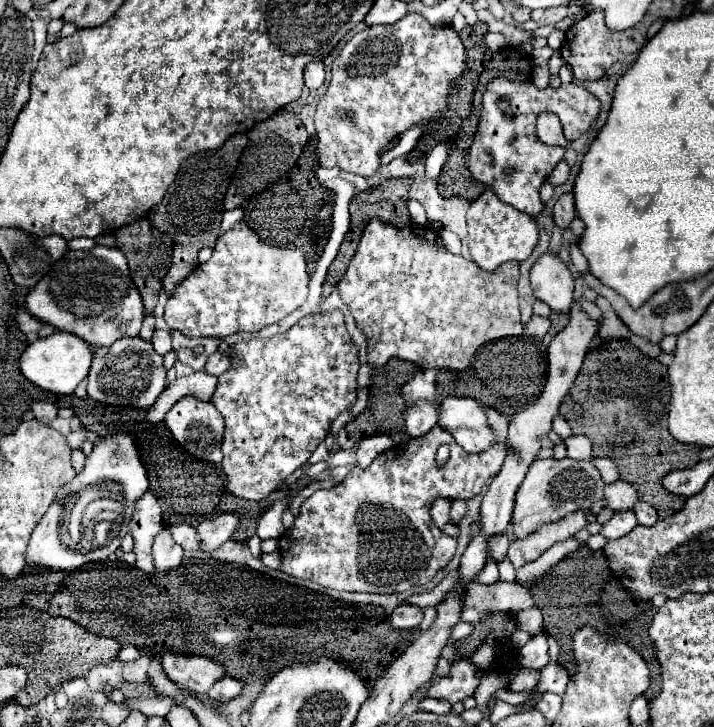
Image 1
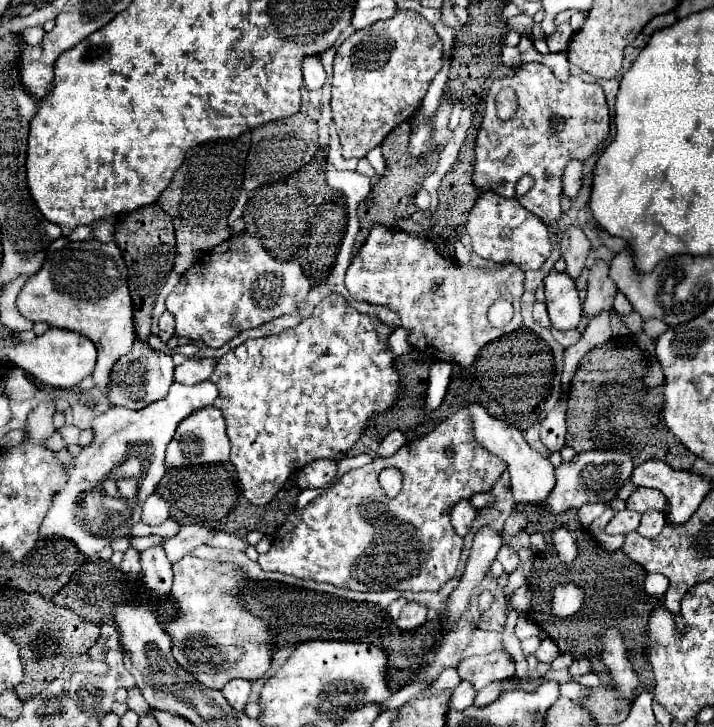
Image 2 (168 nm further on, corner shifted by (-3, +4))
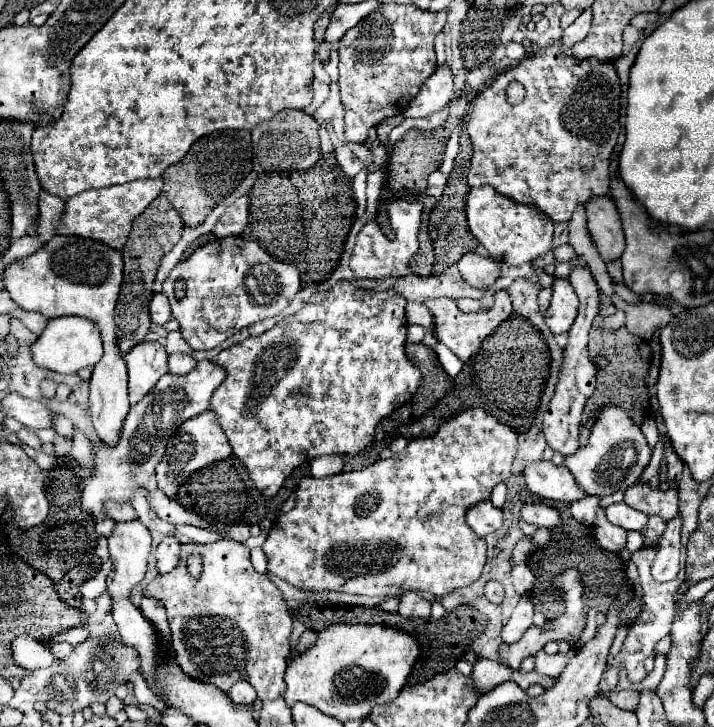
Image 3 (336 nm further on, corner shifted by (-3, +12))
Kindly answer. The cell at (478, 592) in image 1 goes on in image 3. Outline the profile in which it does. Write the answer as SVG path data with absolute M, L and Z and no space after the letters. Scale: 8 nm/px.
M486 582L486 586L484 586L484 594L486 594L486 598L488 598L490 602L500 604L502 598L504 598L504 588L502 588L500 582Z

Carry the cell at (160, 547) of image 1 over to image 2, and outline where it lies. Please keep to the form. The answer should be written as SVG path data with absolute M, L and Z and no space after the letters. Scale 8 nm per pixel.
M190 554L172 568L172 598L180 614L166 626L166 632L172 638L176 662L200 684L214 690L220 690L232 678L262 678L272 660L272 632L264 620L252 616L234 598L246 586L246 572L232 564L202 562Z

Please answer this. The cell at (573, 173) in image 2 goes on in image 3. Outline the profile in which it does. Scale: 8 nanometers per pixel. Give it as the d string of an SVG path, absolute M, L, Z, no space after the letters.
M598 196L586 204L586 212L590 236L596 242L602 258L620 258L624 252L624 232L616 204L606 196Z

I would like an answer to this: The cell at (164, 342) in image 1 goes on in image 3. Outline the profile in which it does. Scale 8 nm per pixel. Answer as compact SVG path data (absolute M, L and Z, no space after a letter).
M154 294L150 300L150 318L154 324L164 324L172 318L170 314L170 304L164 294Z

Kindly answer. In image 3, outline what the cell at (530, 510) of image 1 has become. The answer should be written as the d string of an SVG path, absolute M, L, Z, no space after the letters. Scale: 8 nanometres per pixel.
M604 406L592 426L588 446L580 448L576 454L568 456L564 464L574 474L576 482L588 492L596 496L612 494L618 490L626 490L636 484L648 466L652 450L642 434L642 430L632 422L632 418L618 406Z

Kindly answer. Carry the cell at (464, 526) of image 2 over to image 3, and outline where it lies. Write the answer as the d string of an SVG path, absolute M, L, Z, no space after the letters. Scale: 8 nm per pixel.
M480 502L478 506L474 506L472 510L468 510L466 514L466 522L468 526L480 536L488 536L492 532L496 532L502 522L504 522L504 516L502 516L502 510L494 508L492 502Z

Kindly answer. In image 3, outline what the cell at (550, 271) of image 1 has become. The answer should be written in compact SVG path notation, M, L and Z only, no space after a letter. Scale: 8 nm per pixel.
M562 278L554 280L552 288L554 288L554 294L544 320L554 334L562 334L562 332L568 332L570 326L574 324L574 318L578 312L578 296L570 286L570 282Z

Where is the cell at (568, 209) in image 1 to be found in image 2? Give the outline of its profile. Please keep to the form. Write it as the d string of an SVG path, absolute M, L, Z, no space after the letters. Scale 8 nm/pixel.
M576 226L566 228L562 234L562 240L560 240L560 250L566 260L568 276L572 276L576 280L584 268L588 252L590 252L590 242L588 242L586 234Z

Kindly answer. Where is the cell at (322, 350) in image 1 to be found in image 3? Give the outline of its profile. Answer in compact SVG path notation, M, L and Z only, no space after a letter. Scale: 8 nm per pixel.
M340 280L330 290L314 294L300 312L280 320L268 332L264 332L260 336L246 338L240 344L234 344L234 346L222 350L212 360L212 362L218 362L222 368L226 368L228 376L216 388L216 392L214 392L212 400L210 400L210 408L212 408L212 412L216 412L218 422L220 422L222 430L224 430L232 450L234 450L234 456L244 462L244 466L250 472L252 482L256 484L256 488L264 496L274 496L280 490L280 486L284 484L284 480L304 462L310 462L310 460L314 460L314 458L318 458L322 454L360 454L368 446L374 444L374 434L376 434L376 428L378 428L380 420L384 420L388 414L392 414L402 404L406 404L416 394L416 384L420 384L420 368L414 362L410 362L410 358L406 354L406 328L408 328L406 300L396 290L384 290L384 292L364 290L364 288L358 288L354 282Z

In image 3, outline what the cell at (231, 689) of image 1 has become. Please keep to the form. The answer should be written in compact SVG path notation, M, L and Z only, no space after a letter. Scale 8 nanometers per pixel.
M236 682L230 692L228 692L228 698L232 700L232 704L236 706L254 706L256 702L256 690L252 686L248 686L248 682Z

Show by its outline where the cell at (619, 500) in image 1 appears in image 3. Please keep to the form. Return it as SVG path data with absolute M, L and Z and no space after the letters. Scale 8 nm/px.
M648 482L634 484L626 490L624 502L634 510L640 510L648 516L660 516L664 522L678 516L678 492L652 488Z

